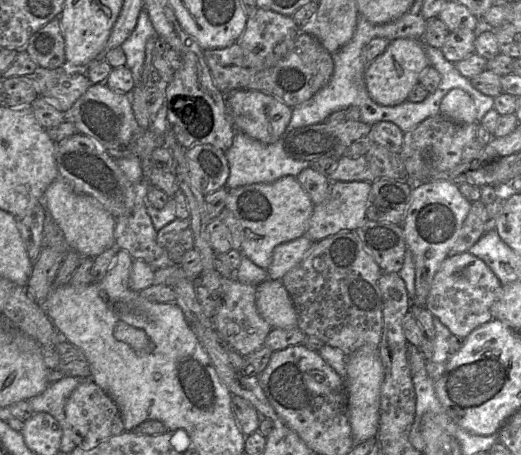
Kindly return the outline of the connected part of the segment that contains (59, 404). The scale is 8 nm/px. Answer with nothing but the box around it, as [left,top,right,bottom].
[28,377,83,429]

